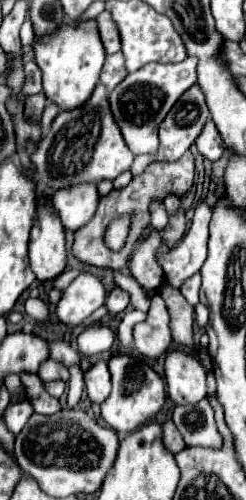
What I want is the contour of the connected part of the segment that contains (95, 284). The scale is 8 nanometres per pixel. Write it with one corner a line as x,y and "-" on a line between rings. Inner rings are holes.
82,272
76,276
68,288
62,290
60,302
56,304
54,316
68,328
80,326
88,316
92,316
94,310
98,310
104,304
106,292
102,282
88,274

